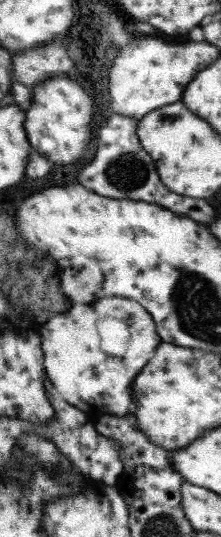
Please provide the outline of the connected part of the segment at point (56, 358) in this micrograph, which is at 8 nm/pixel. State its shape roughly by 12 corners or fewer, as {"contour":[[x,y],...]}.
{"contour":[[123,297],[42,326],[46,374],[95,426],[136,414],[163,343]]}

